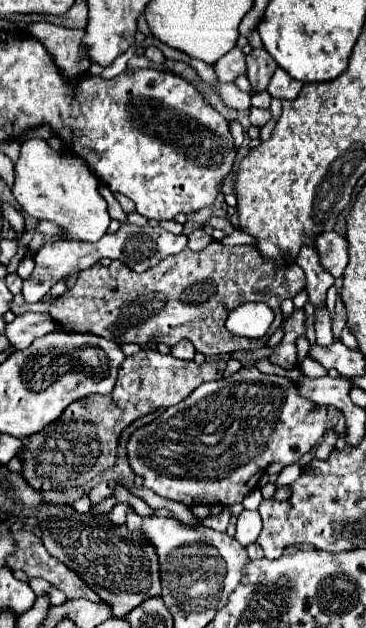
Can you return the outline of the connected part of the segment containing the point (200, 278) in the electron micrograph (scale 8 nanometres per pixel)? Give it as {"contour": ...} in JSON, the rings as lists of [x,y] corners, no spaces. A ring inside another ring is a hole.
{"contour":[[[213,240],[207,248],[199,252],[185,248],[179,254],[167,256],[163,258],[163,262],[157,262],[151,270],[145,270],[141,274],[117,260],[113,260],[109,266],[103,266],[101,262],[97,262],[95,266],[81,270],[75,286],[51,302],[49,316],[55,322],[59,322],[65,332],[89,332],[89,334],[97,334],[107,340],[113,340],[117,344],[135,342],[141,346],[149,342],[165,342],[173,346],[179,340],[187,338],[195,344],[197,352],[205,356],[215,356],[215,354],[219,356],[219,354],[231,354],[237,350],[263,348],[267,342],[267,336],[271,336],[281,326],[281,308],[279,308],[281,300],[285,300],[287,296],[293,298],[303,288],[305,288],[305,274],[295,262],[277,266],[275,262],[259,256],[259,252],[253,246],[245,246],[245,244],[227,246],[227,244],[221,244],[219,240]],[[243,302],[265,302],[275,312],[275,320],[269,328],[269,334],[265,334],[263,338],[239,338],[239,336],[223,332],[223,322],[227,320],[227,314]]]}

